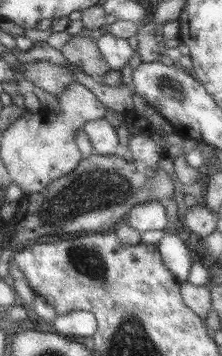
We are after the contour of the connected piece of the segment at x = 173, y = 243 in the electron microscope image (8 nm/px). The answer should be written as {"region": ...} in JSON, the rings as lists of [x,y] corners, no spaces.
{"region":[[[164,233],[164,237],[155,245],[170,274],[179,283],[187,281],[193,260],[190,259],[190,250],[186,248],[186,242],[180,240],[178,235]]]}

